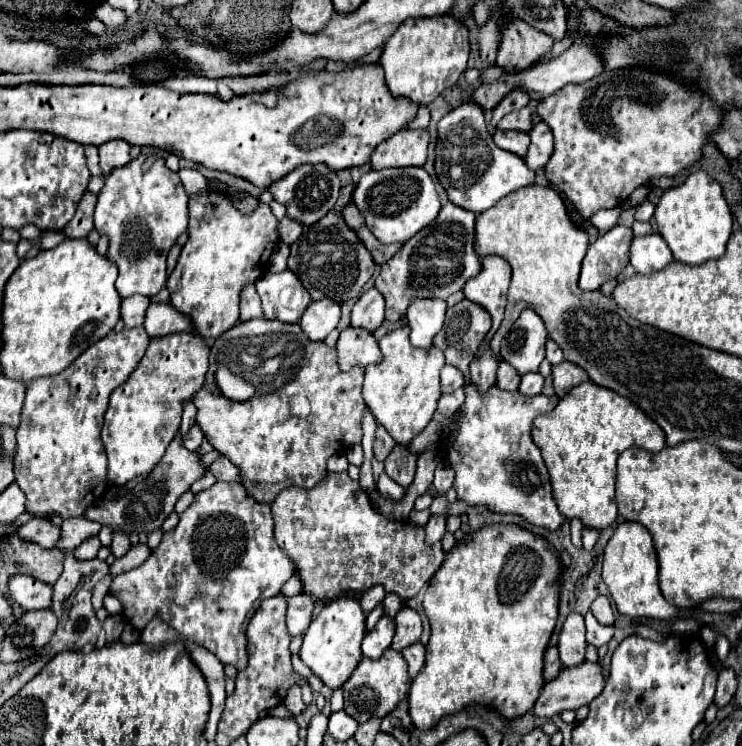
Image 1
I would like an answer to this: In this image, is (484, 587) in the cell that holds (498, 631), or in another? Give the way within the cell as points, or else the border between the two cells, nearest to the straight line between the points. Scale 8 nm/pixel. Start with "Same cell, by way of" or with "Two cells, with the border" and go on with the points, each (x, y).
Same cell, by way of (496, 624)

